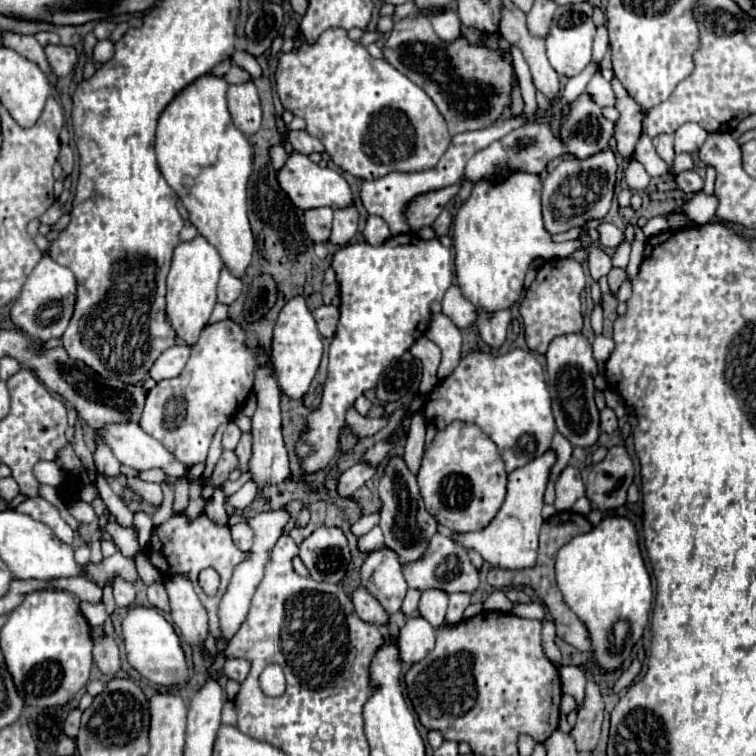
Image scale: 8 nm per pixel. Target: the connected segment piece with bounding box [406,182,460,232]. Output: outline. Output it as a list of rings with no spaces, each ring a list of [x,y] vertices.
[[[456,182],[454,186],[448,186],[448,188],[442,188],[442,190],[436,190],[436,192],[428,192],[424,196],[414,198],[412,204],[406,210],[406,218],[408,218],[412,232],[418,232],[422,226],[430,226],[438,218],[438,214],[446,206],[446,202],[458,190],[460,190],[460,182]]]

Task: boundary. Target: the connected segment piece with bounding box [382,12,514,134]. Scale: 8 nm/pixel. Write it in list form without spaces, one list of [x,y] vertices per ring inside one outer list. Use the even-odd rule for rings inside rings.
[[[418,12],[412,18],[398,20],[384,44],[384,58],[398,72],[418,84],[444,116],[450,134],[482,130],[498,122],[512,104],[514,70],[500,50],[470,44],[466,38],[444,42],[434,32],[426,14]]]

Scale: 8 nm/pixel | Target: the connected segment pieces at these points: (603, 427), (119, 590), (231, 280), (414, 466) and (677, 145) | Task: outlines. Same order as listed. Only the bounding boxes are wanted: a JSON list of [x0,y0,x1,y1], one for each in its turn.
[[600,408,618,434],[112,576,134,608],[218,266,242,304],[404,412,426,474],[674,122,708,154]]

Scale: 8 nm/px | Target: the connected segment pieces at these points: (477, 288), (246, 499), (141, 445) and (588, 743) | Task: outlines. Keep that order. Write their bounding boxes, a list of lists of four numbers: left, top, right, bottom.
[[454,170,612,312],[228,482,256,510],[98,422,188,478],[572,680,604,750]]

